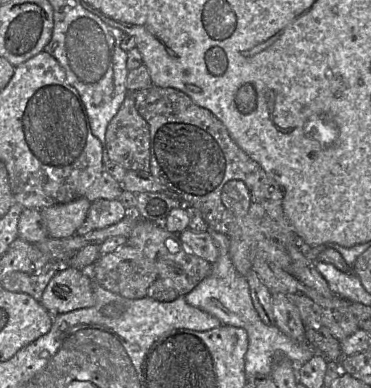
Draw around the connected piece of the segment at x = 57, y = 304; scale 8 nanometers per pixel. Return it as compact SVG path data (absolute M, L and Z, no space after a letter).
M63 265L44 290L41 304L61 314L90 308L95 304L93 283L87 271Z

